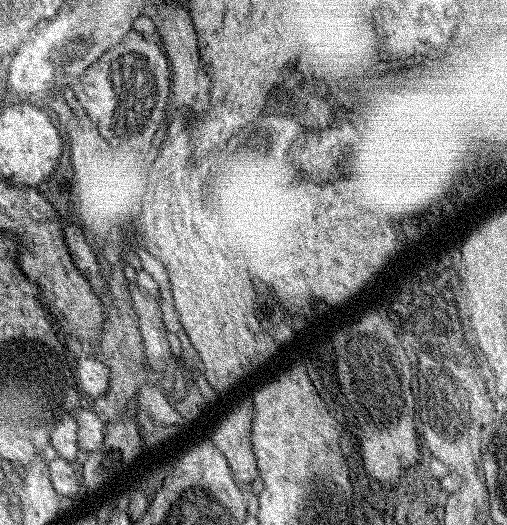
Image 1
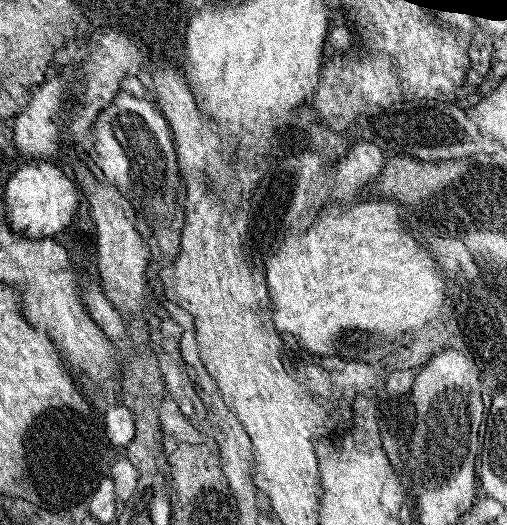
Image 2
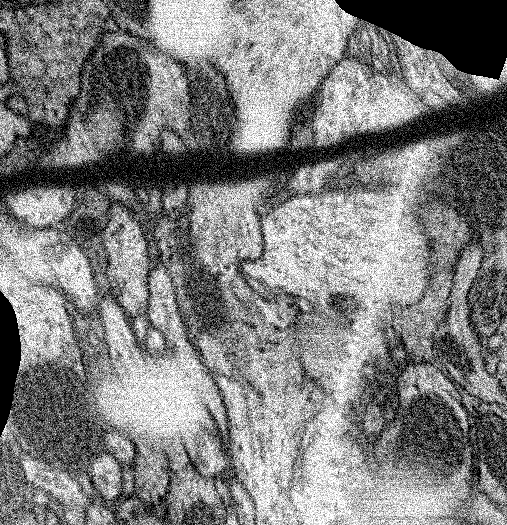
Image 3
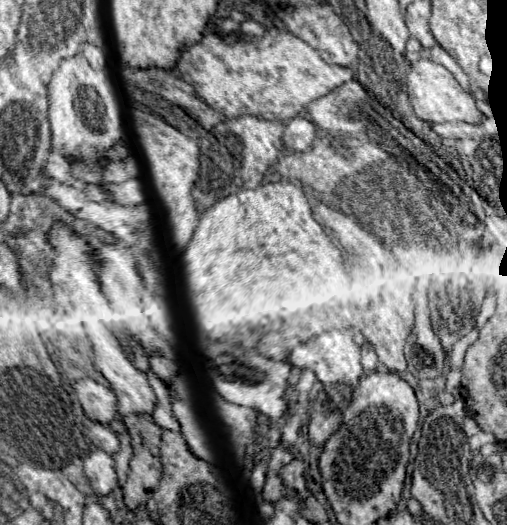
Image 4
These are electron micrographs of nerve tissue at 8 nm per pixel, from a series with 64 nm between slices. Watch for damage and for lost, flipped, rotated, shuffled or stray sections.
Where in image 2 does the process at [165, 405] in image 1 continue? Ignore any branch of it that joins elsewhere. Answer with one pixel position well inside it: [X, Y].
[173, 422]

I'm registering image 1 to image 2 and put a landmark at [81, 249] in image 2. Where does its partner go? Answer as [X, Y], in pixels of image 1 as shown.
[65, 199]

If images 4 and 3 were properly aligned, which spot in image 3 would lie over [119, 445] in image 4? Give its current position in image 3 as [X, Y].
[129, 448]

